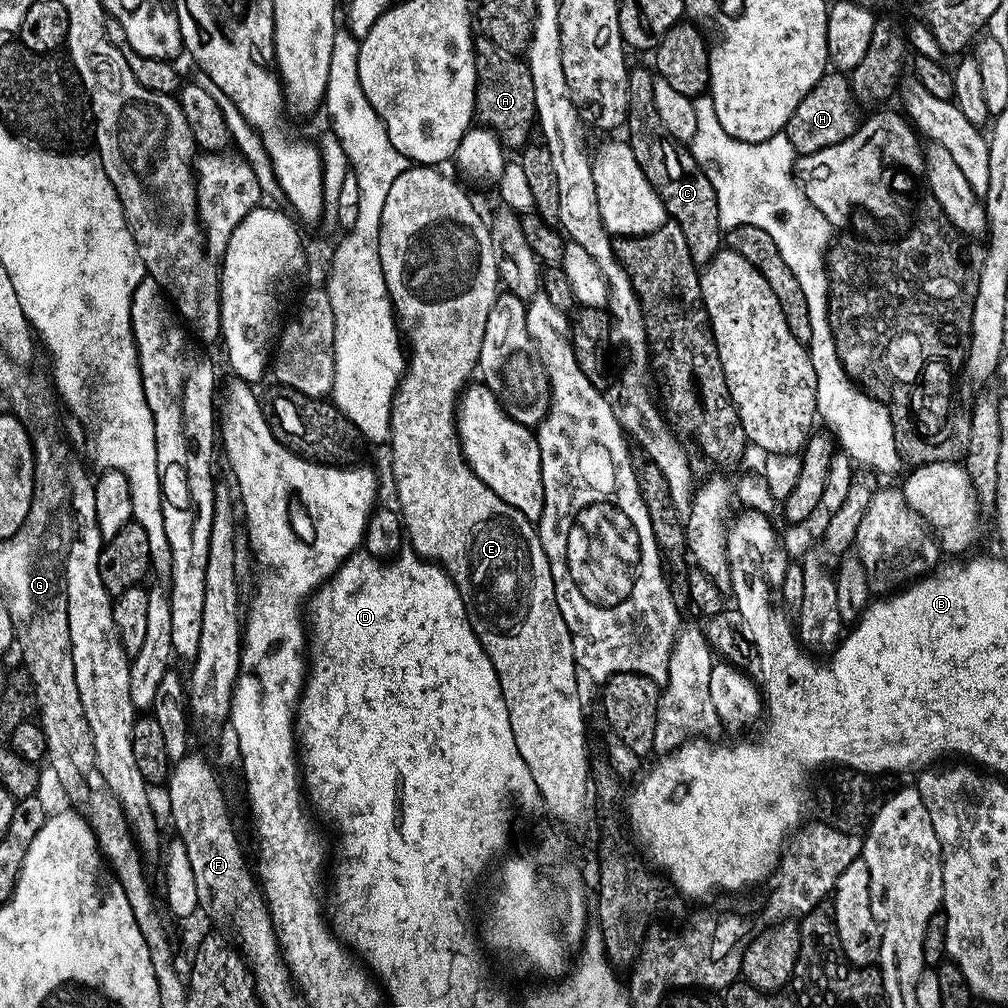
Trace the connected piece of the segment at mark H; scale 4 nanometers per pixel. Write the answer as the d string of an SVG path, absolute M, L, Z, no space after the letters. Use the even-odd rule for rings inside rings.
M839 70L825 71L824 76L818 78L814 90L810 90L810 94L798 102L798 110L790 114L786 131L794 150L800 156L809 156L818 150L826 150L826 146L834 146L850 138L850 134L854 134L858 127L856 111L858 105L852 96L849 77Z

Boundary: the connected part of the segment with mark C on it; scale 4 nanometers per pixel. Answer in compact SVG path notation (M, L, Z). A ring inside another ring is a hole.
M651 67L628 69L628 119L626 121L626 142L634 150L642 174L654 186L662 206L669 217L686 234L686 246L690 246L690 258L697 266L709 264L722 248L722 229L718 218L718 198L710 178L702 174L698 162L691 151L681 141L676 140L662 126L658 110L654 110L654 72Z

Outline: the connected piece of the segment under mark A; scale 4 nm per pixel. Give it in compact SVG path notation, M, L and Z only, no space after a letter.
M489 40L475 41L476 45L476 111L475 119L491 128L505 149L523 149L529 143L532 124L537 123L534 102L534 82L523 59L499 51Z

